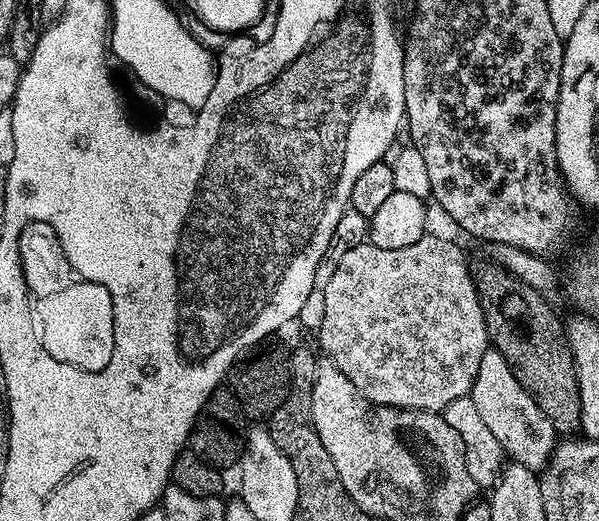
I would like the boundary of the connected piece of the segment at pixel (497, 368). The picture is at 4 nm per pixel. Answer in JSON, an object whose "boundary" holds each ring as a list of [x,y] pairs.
{"boundary":[[[494,347],[488,348],[487,353],[481,355],[481,365],[469,395],[473,399],[473,407],[477,407],[477,415],[481,415],[481,423],[493,431],[504,454],[516,465],[542,470],[557,444],[555,428],[541,407],[537,407],[529,391],[521,387],[517,375],[513,375],[510,363]]]}

